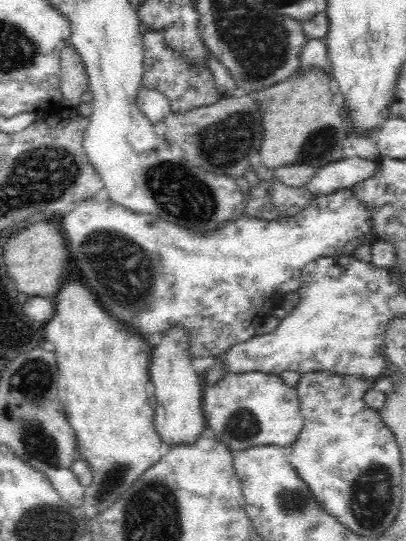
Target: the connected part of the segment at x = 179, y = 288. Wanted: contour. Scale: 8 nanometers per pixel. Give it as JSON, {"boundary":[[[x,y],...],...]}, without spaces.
{"boundary":[[[352,189],[317,197],[305,209],[291,217],[265,221],[261,218],[241,216],[227,221],[215,231],[199,233],[173,225],[163,219],[135,213],[111,201],[95,203],[93,199],[81,202],[62,216],[58,224],[70,255],[79,263],[87,285],[97,293],[105,311],[137,329],[141,337],[155,347],[162,331],[181,326],[189,331],[189,352],[193,359],[222,356],[229,347],[255,337],[255,329],[281,307],[289,291],[298,290],[304,267],[319,258],[351,256],[359,245],[375,241],[372,236],[371,210],[364,207]]]}

